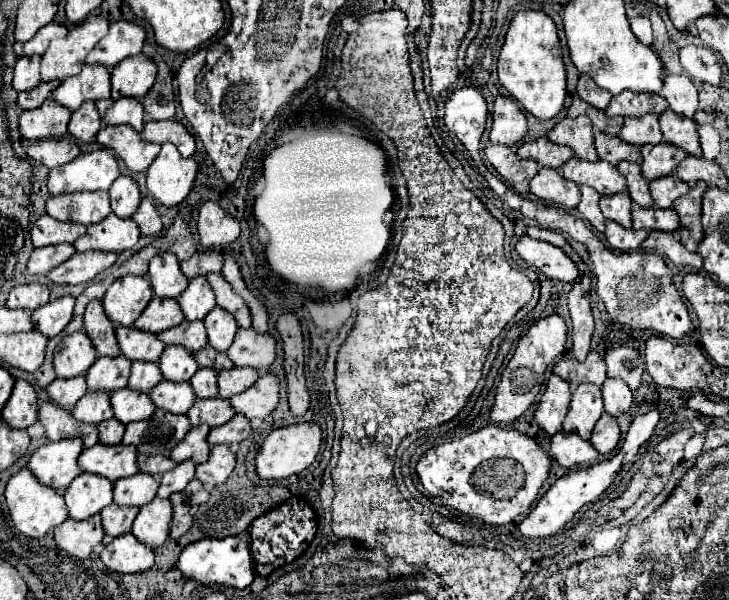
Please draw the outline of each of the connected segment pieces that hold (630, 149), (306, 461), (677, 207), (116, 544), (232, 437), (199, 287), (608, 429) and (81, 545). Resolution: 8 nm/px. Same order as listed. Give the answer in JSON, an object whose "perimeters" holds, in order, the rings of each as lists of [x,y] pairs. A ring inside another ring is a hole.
{"perimeters":[[[[595,132],[595,150],[601,160],[607,160],[609,164],[617,164],[621,160],[629,160],[635,164],[641,164],[641,152],[637,146],[623,142],[617,136],[609,136],[603,132]]],[[[303,422],[277,428],[267,436],[267,440],[263,442],[263,446],[255,456],[257,476],[263,480],[279,480],[279,478],[289,478],[291,474],[299,474],[311,466],[311,462],[319,452],[319,446],[321,446],[321,430],[317,424]]],[[[697,182],[683,198],[677,198],[673,202],[673,210],[679,214],[679,230],[675,232],[683,246],[691,252],[695,252],[703,232],[701,232],[701,198],[707,190],[705,182]]],[[[133,534],[117,536],[111,544],[103,548],[99,554],[101,562],[121,574],[133,574],[133,572],[145,572],[153,566],[153,550],[145,544],[141,544]]],[[[235,414],[235,418],[231,418],[227,424],[219,426],[219,428],[211,428],[209,436],[207,436],[207,444],[209,446],[217,446],[217,444],[225,444],[231,448],[237,448],[251,432],[249,420],[243,414]]],[[[193,278],[185,292],[177,298],[185,320],[201,320],[215,308],[215,294],[205,278]]],[[[603,414],[593,428],[591,444],[599,454],[611,454],[619,442],[619,426],[617,420],[609,414]]],[[[95,514],[87,520],[73,520],[67,518],[63,524],[55,528],[55,542],[61,550],[75,558],[87,558],[97,544],[103,540],[101,516]]]]}

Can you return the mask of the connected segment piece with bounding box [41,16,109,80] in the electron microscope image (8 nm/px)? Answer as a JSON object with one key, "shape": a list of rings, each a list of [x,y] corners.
{"shape":[[[89,16],[83,24],[69,30],[61,40],[53,40],[47,52],[41,56],[43,80],[65,80],[77,76],[85,62],[85,56],[107,34],[109,22],[101,16]]]}

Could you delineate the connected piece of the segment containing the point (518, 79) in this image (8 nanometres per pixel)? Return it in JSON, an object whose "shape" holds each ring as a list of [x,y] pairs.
{"shape":[[[521,10],[513,16],[497,58],[501,86],[535,118],[553,118],[565,100],[565,66],[553,20],[541,10]]]}

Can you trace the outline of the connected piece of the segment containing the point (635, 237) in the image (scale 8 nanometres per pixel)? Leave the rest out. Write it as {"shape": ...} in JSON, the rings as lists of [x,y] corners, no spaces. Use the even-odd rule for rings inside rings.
{"shape":[[[605,222],[605,238],[615,250],[635,250],[647,238],[647,230],[623,228],[617,222]]]}

